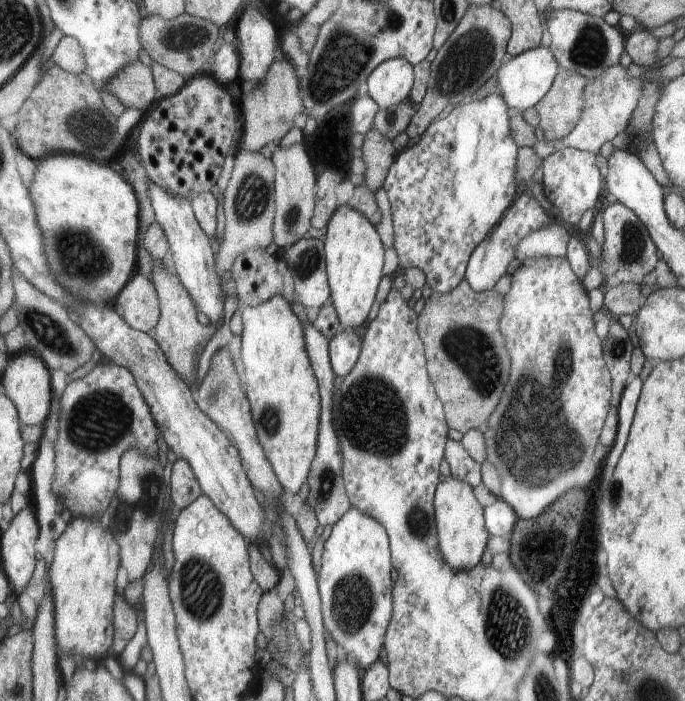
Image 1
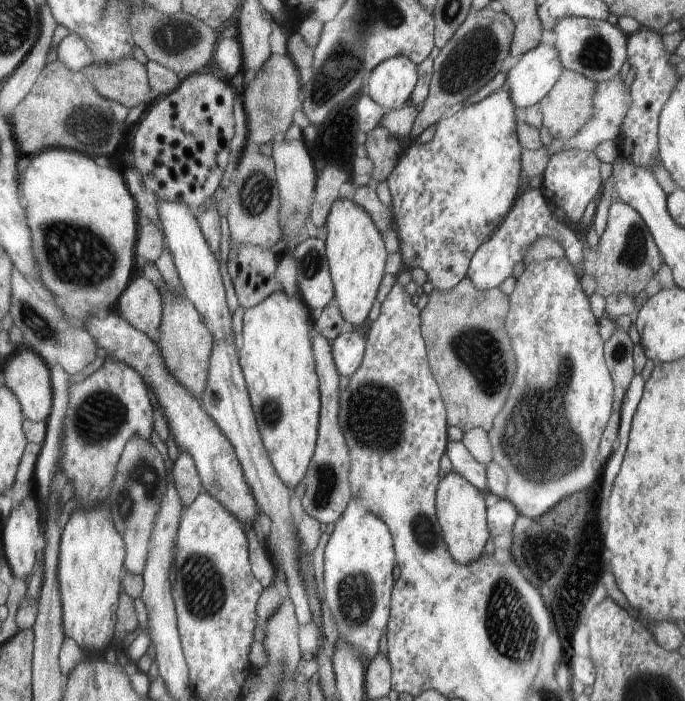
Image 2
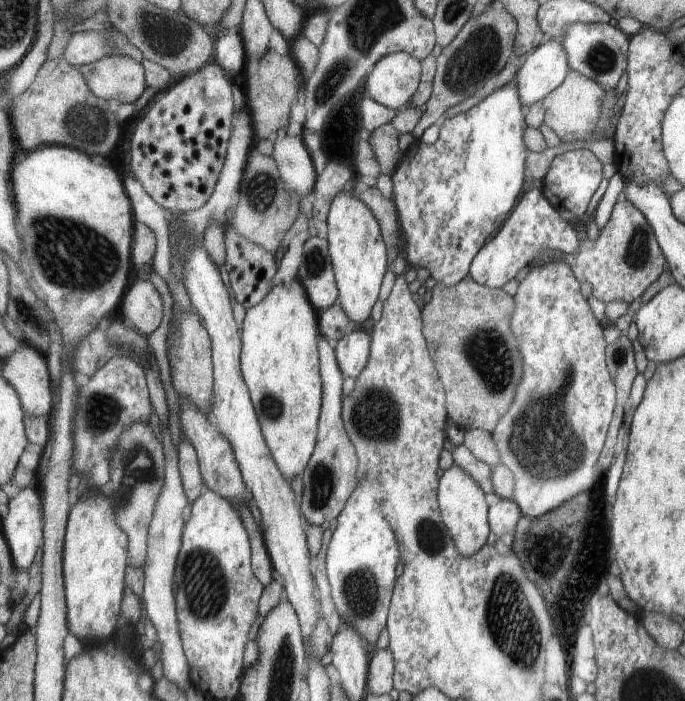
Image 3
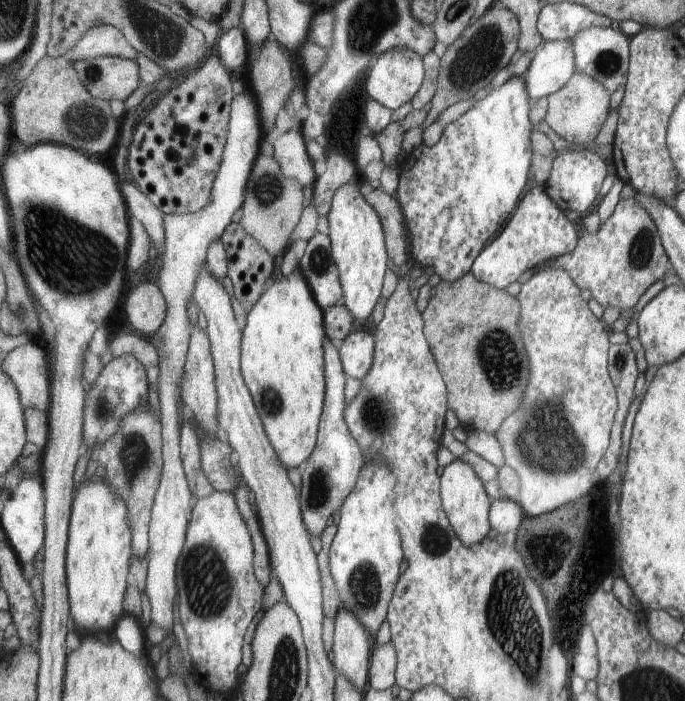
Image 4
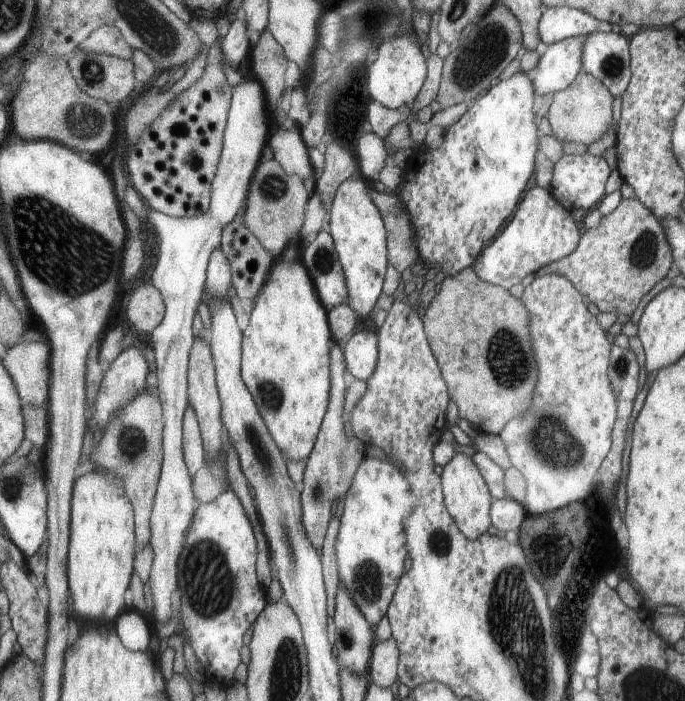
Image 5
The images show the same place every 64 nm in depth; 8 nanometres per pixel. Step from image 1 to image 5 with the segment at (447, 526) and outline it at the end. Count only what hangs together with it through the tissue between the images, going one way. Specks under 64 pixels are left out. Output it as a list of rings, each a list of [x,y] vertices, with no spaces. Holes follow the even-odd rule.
[[[456,452],[455,456],[442,466],[440,482],[443,487],[445,510],[448,510],[457,529],[468,539],[476,539],[483,534],[489,526],[491,498],[488,486],[485,486],[484,478],[481,478],[480,470],[473,464],[472,458]]]

